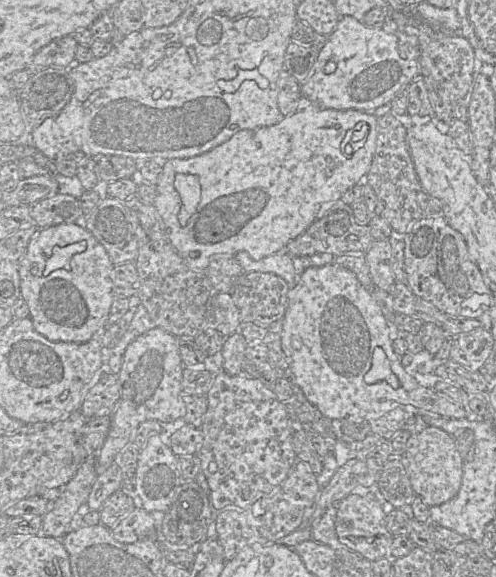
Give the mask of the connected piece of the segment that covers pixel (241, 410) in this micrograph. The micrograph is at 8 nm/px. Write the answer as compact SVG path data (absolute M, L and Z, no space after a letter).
M224 371L216 374L206 399L207 410L200 427L203 442L197 457L211 492L210 505L214 512L226 508L245 509L260 498L273 493L286 479L297 460L289 414L271 389L264 386L258 378L248 377L244 372L235 376Z

